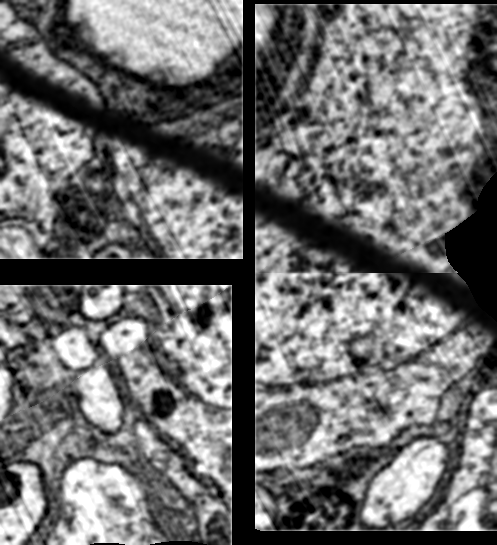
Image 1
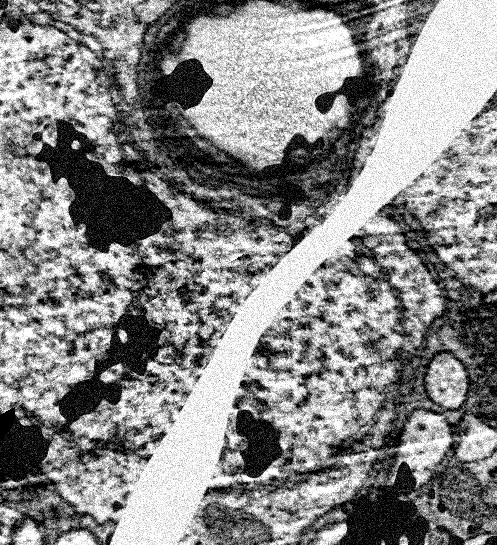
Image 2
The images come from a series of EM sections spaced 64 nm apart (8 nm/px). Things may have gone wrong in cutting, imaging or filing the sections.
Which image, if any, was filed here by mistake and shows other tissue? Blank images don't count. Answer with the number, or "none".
none

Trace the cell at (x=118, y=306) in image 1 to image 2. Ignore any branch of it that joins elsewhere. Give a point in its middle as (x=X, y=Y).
(x=447, y=377)

